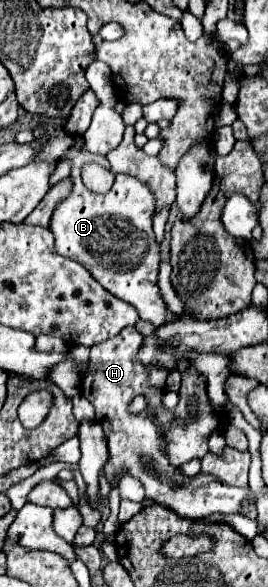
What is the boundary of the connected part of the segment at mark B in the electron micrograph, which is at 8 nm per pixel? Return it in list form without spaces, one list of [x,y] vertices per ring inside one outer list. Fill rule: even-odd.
[[[38,123],[34,129],[34,139],[48,137],[49,141],[42,147],[42,153],[34,157],[34,161],[72,161],[72,193],[70,197],[62,199],[50,219],[50,231],[54,235],[56,251],[62,257],[74,259],[76,263],[84,265],[90,275],[112,295],[118,295],[126,303],[130,303],[140,319],[150,321],[154,327],[162,327],[170,321],[176,321],[178,315],[172,313],[158,289],[158,269],[160,269],[160,245],[152,231],[152,215],[154,215],[154,195],[148,189],[146,183],[138,181],[132,175],[118,173],[114,179],[114,185],[108,193],[98,195],[84,187],[80,177],[80,167],[84,163],[100,163],[104,167],[110,167],[108,159],[104,155],[94,155],[88,151],[82,151],[84,139],[80,135],[72,135],[62,125],[54,123]],[[100,253],[112,253],[112,265],[100,265],[96,263],[96,255]]]

